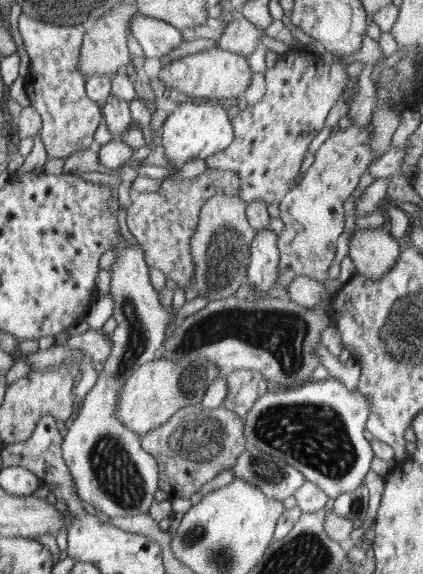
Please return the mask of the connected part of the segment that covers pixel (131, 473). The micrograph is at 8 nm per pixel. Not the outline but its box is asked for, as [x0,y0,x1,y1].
[62,231,176,516]

